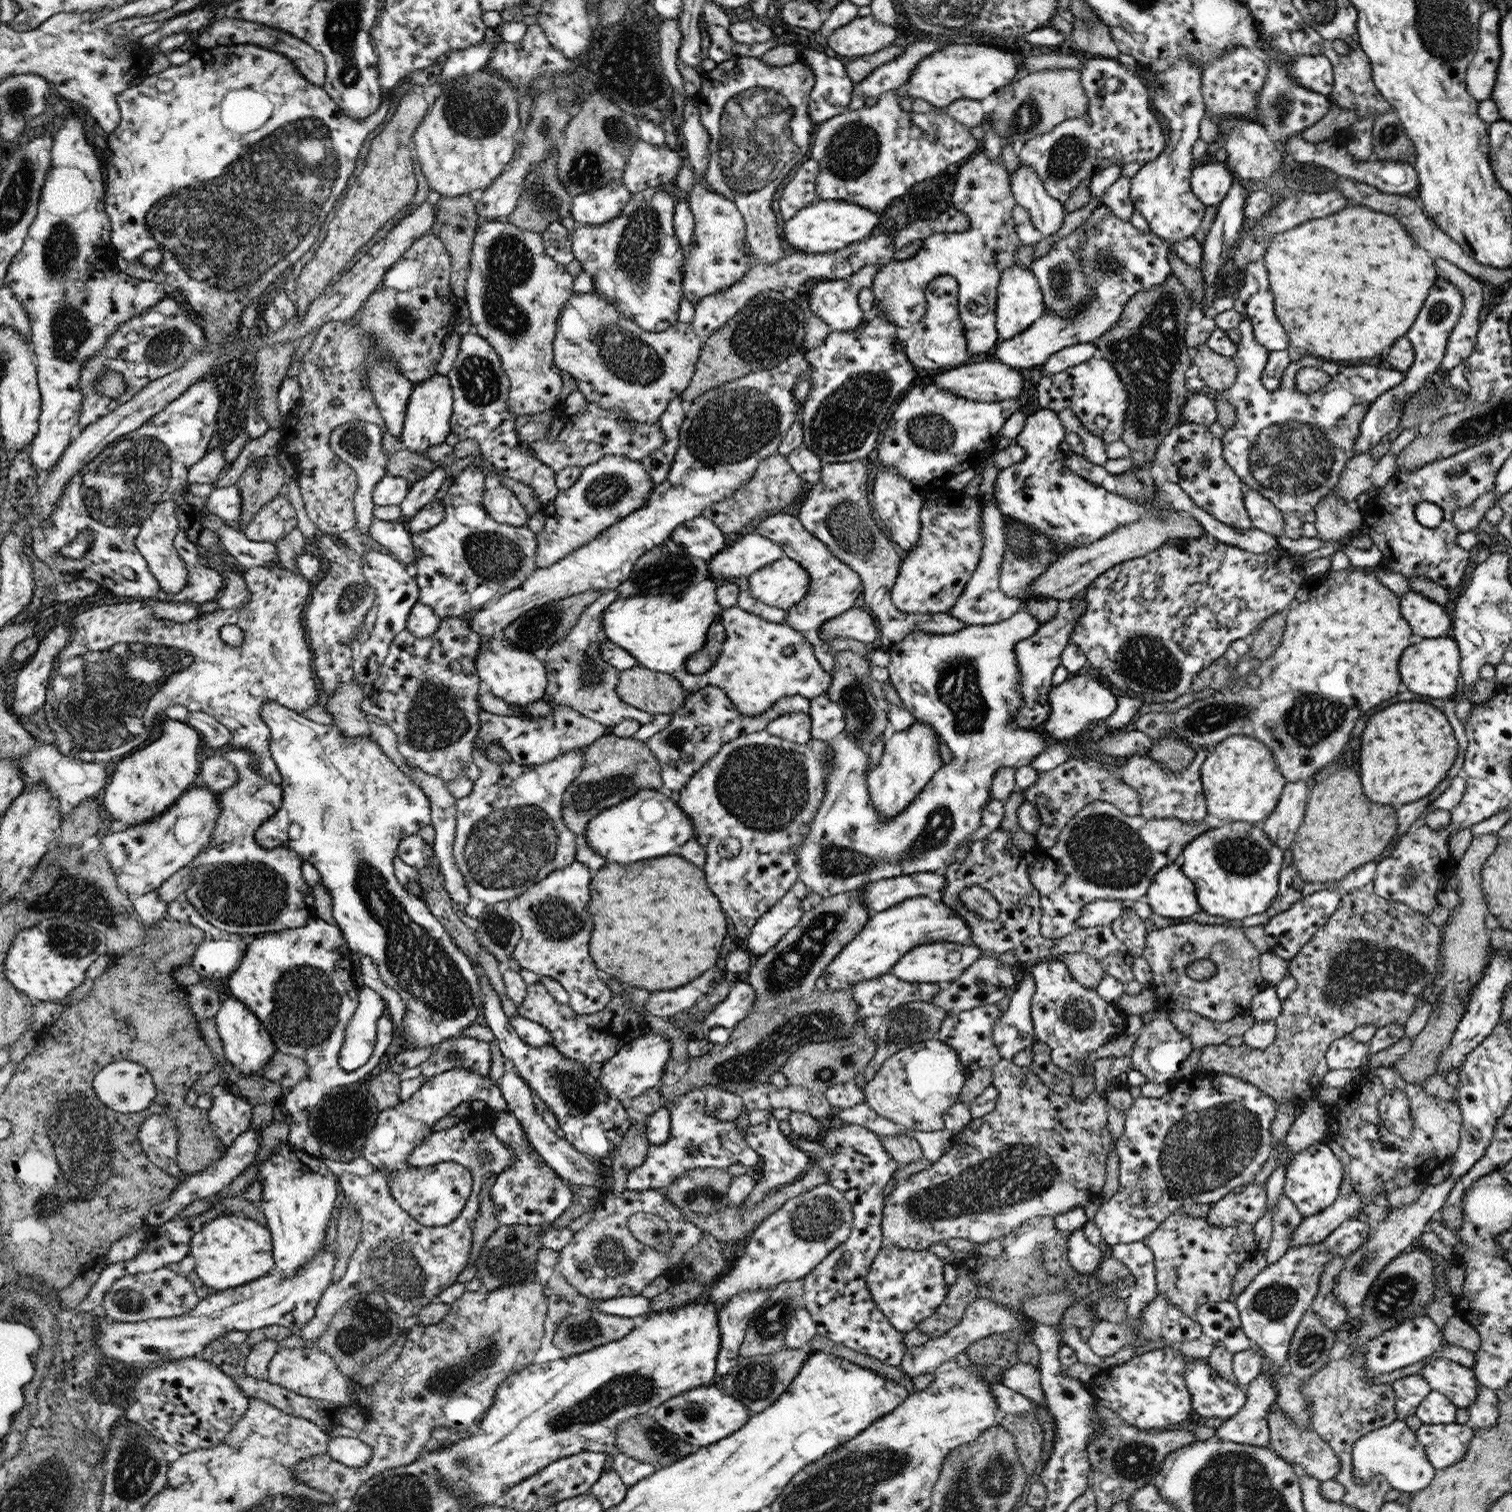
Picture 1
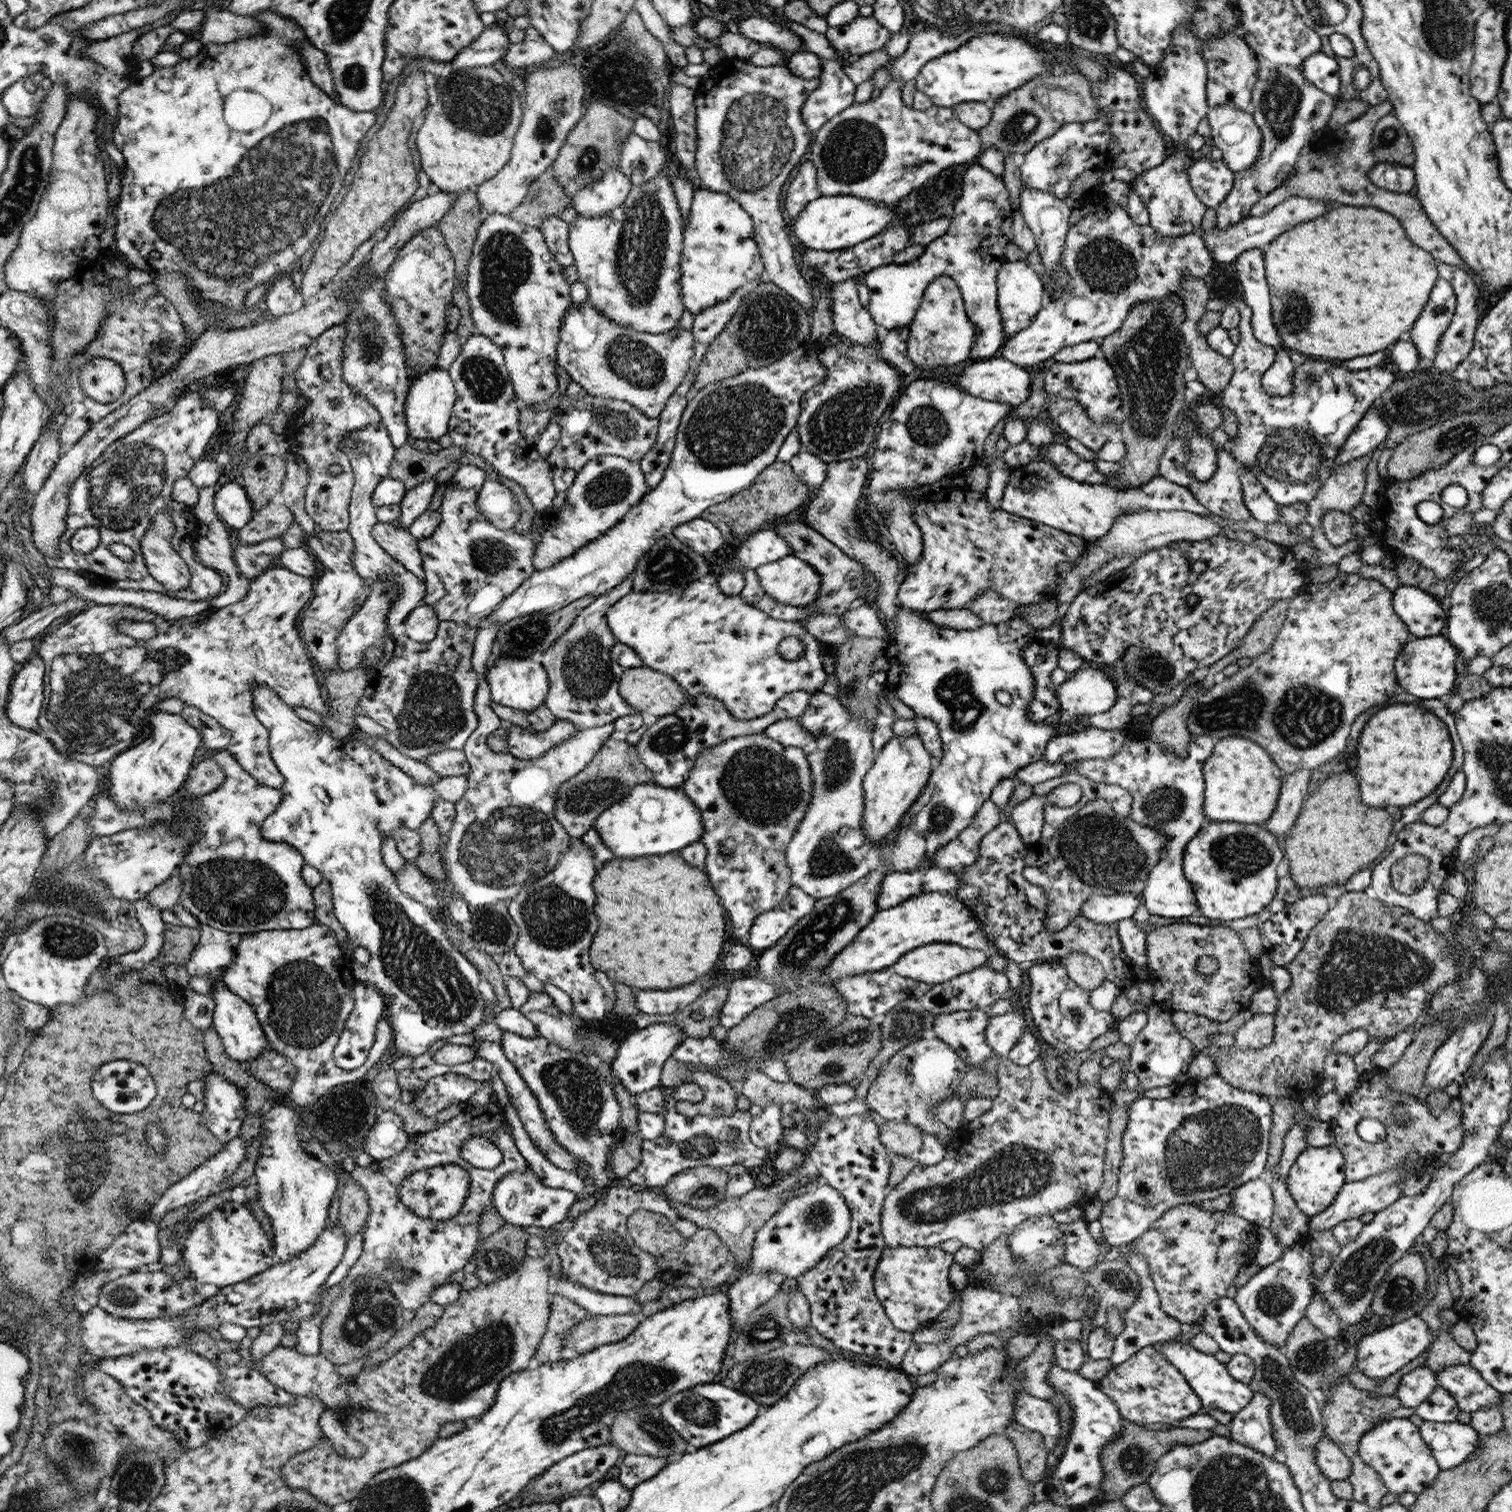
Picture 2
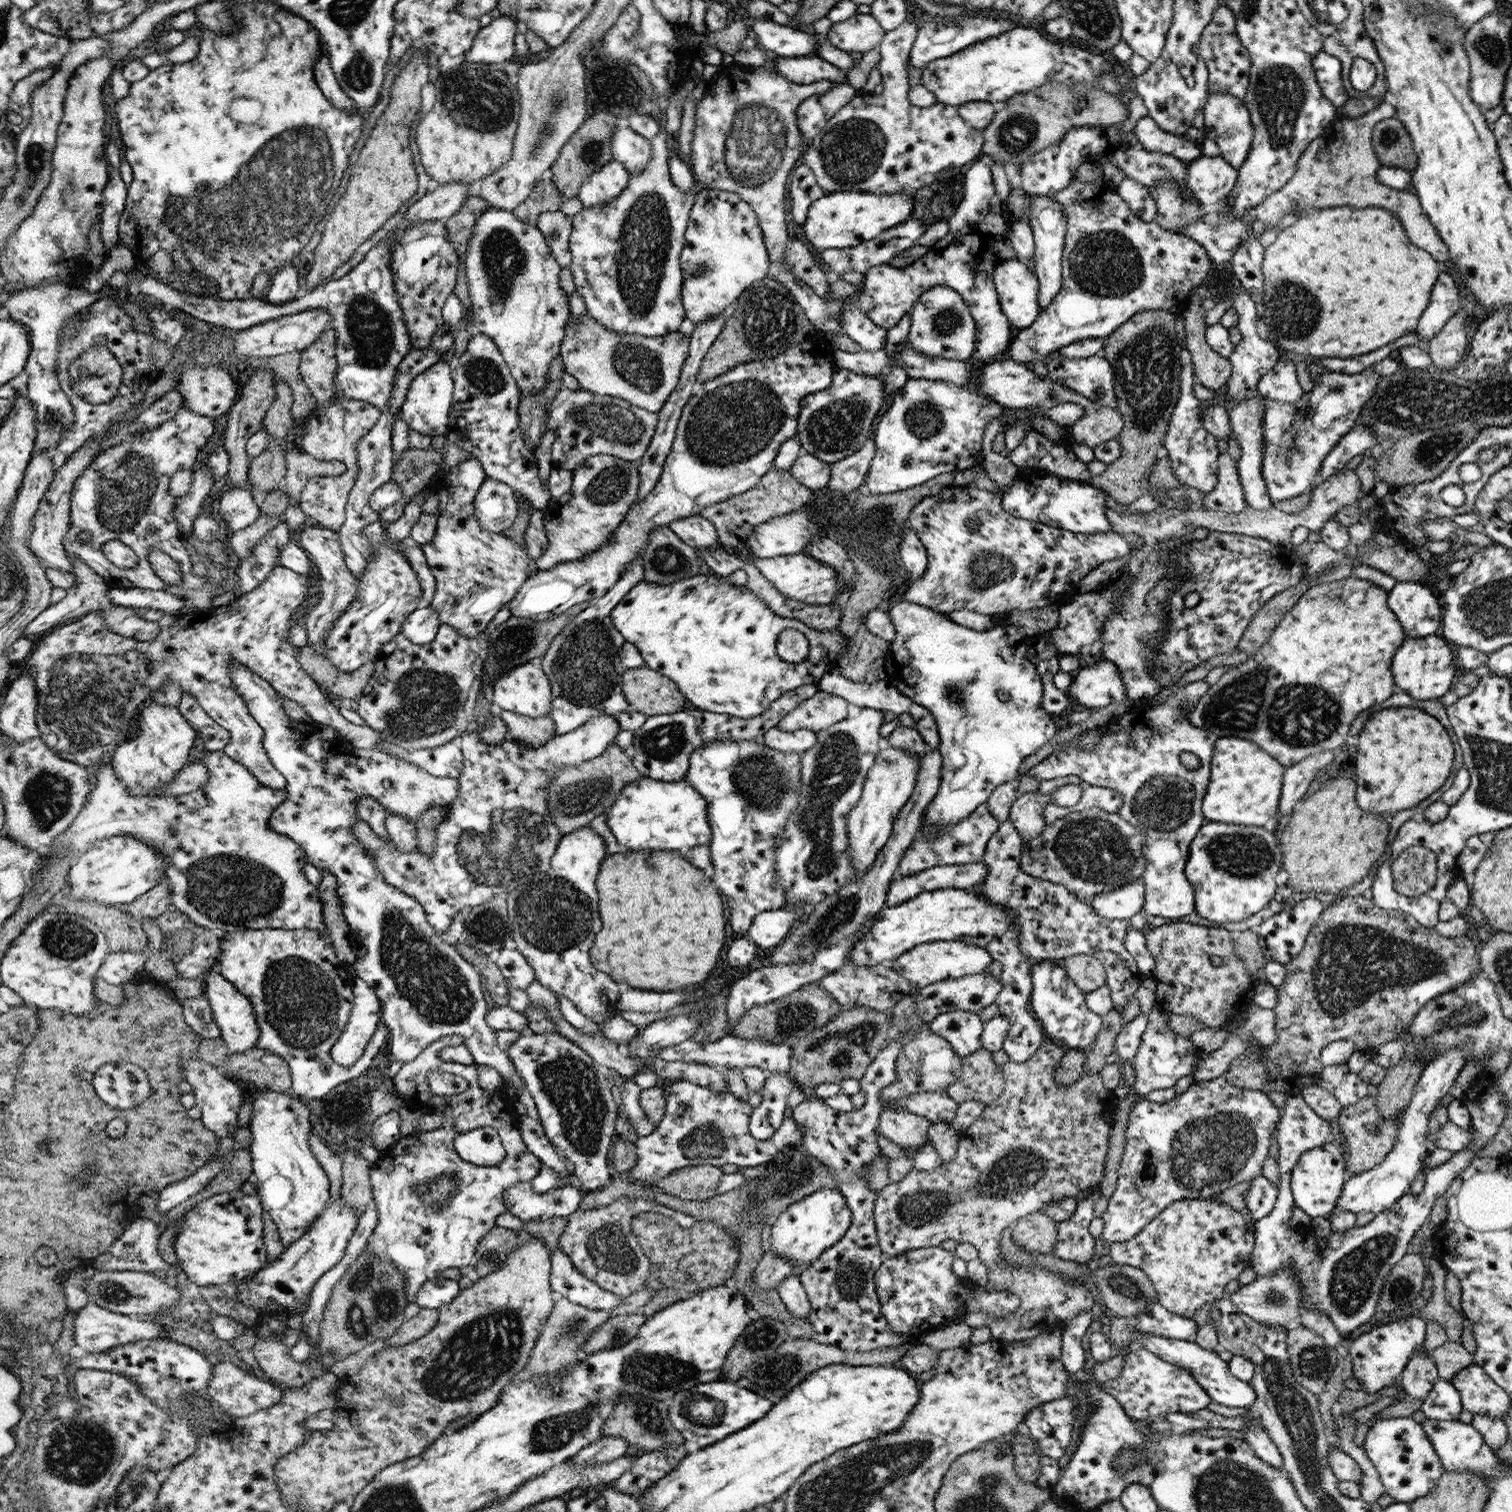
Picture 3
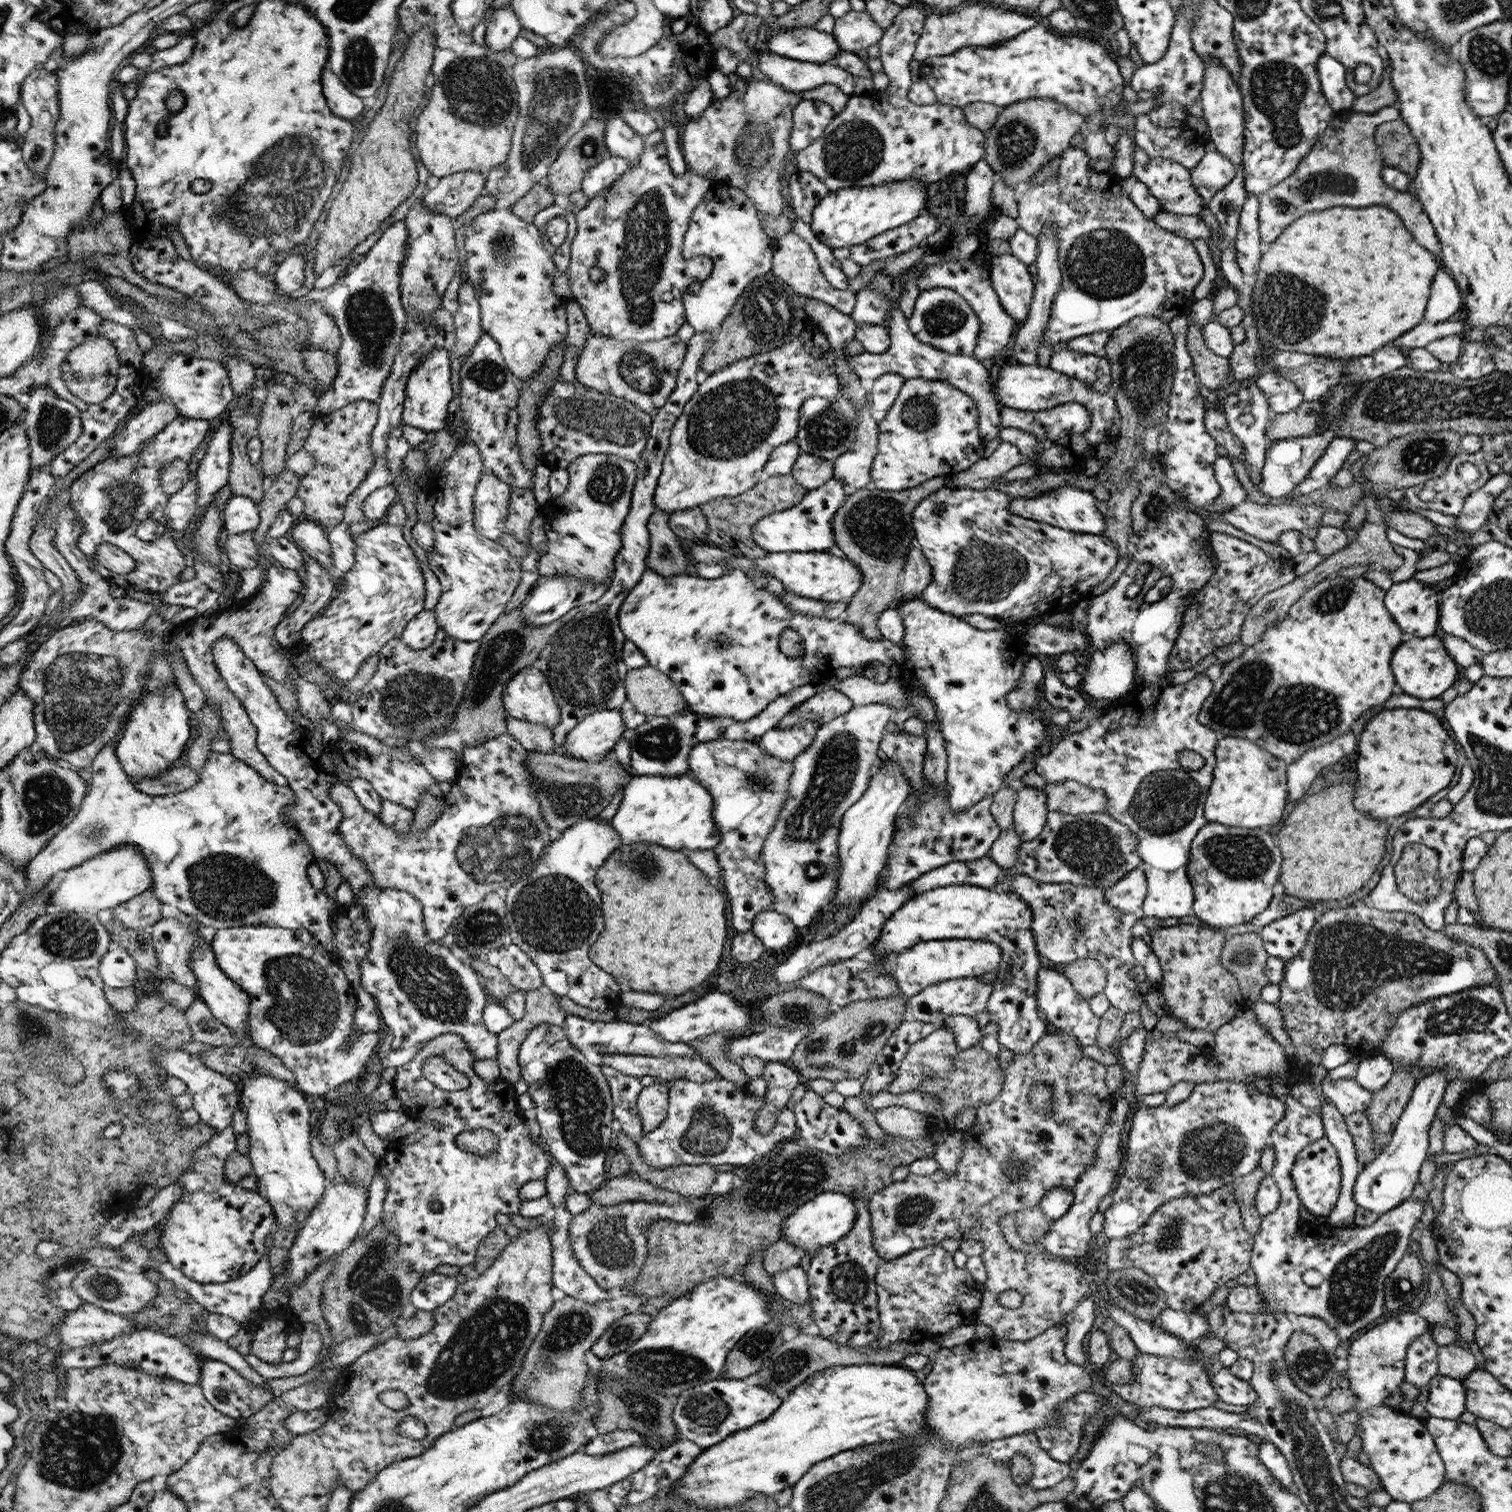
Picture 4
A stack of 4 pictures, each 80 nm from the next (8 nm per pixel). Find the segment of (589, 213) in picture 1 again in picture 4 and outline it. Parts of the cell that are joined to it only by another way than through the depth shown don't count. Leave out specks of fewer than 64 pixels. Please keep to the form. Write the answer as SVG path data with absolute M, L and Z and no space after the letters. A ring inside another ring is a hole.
M608 154L596 166L593 166L584 178L582 192L591 200L595 196L613 187L621 176L629 170L629 161L624 157Z

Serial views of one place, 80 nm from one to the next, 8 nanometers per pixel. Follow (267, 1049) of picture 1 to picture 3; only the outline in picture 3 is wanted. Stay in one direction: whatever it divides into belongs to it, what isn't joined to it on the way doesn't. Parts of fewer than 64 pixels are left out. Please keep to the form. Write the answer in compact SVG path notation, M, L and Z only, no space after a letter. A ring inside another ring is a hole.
M216 965L211 967L201 979L204 983L204 995L210 1003L214 1020L222 1030L222 1040L227 1046L227 1052L244 1053L248 1049L254 1049L258 1044L260 1032L258 1032L255 1008L249 997L238 992L238 989L218 972Z

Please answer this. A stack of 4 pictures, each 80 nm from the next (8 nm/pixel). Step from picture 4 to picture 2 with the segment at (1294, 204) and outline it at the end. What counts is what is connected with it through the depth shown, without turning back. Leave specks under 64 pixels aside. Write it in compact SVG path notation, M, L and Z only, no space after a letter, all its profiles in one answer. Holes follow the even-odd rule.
M1387 102L1377 106L1371 106L1369 110L1357 120L1337 126L1336 128L1325 128L1321 132L1316 143L1308 146L1308 153L1300 154L1298 161L1298 172L1290 181L1284 182L1272 193L1261 196L1252 210L1249 217L1266 215L1282 204L1286 199L1293 196L1301 196L1311 199L1332 200L1348 206L1374 206L1384 212L1390 212L1400 220L1406 234L1414 244L1418 244L1422 250L1430 252L1440 262L1451 264L1467 270L1466 261L1459 256L1458 251L1442 236L1441 232L1432 225L1426 212L1422 209L1420 201L1413 193L1397 194L1390 190L1376 186L1369 178L1368 171L1378 162L1374 158L1372 147L1372 136L1375 124L1384 116L1393 113L1393 107Z

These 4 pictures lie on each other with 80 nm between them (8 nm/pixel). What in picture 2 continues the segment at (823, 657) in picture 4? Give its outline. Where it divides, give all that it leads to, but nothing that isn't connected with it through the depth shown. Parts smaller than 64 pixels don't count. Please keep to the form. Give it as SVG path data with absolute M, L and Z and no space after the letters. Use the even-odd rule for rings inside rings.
M716 572L686 587L662 592L630 592L625 598L609 608L610 630L617 636L617 642L636 651L642 660L642 667L666 673L675 678L689 699L698 696L712 696L720 700L736 718L753 719L773 710L778 700L790 692L804 691L814 695L822 691L829 672L824 667L824 654L831 652L814 638L798 621L774 620L759 608L746 603L739 596L726 596L720 591ZM796 637L804 643L804 654L796 660L784 660L778 654L778 645L783 638Z

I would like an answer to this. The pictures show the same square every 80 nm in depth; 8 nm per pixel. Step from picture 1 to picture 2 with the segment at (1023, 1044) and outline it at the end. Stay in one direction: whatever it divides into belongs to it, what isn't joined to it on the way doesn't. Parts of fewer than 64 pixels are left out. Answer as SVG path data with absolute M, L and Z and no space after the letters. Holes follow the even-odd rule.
M1020 996L1018 999L1020 1002L1012 1012L992 1017L986 1027L986 1042L997 1055L1008 1056L1010 1049L1018 1043L1026 1027L1032 1023L1025 1008L1026 997Z

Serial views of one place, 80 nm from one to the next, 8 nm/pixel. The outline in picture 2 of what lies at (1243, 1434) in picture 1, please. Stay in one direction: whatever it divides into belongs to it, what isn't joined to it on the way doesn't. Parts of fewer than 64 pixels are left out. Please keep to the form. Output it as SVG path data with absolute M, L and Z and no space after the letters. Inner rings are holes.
M1253 1391L1252 1400L1233 1413L1229 1438L1273 1458L1276 1440L1271 1430L1270 1405L1263 1392Z

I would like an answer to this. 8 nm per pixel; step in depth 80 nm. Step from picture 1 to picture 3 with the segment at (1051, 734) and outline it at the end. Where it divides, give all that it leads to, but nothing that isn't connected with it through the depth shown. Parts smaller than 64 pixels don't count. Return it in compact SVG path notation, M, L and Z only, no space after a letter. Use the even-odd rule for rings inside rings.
M1105 657L1096 660L1090 667L1079 669L1074 673L1073 681L1074 682L1070 684L1070 688L1065 690L1065 692L1068 693L1068 697L1070 697L1074 703L1078 706L1084 706L1084 708L1087 709L1100 710L1100 708L1106 708L1106 706L1113 702L1118 703L1124 700L1124 698L1128 699L1118 667Z

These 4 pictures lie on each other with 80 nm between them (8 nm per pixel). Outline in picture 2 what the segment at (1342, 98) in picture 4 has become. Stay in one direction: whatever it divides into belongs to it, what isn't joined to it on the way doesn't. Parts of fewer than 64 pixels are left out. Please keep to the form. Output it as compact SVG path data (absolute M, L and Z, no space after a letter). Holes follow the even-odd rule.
M1326 53L1310 55L1303 62L1306 80L1338 102L1340 100L1340 67L1338 61Z

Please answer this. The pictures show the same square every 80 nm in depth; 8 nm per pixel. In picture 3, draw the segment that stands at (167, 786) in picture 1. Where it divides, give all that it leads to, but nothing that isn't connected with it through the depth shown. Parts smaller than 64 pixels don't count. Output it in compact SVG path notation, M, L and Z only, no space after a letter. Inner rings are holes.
M150 702L140 714L138 732L122 742L110 757L118 780L130 794L158 796L159 790L173 784L188 764L190 750L196 742L196 732L180 714L178 707Z

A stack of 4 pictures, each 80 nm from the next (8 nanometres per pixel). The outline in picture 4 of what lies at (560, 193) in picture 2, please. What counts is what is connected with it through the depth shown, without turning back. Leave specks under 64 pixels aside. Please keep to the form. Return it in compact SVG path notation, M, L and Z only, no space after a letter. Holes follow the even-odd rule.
M540 182L535 184L522 198L510 206L510 212L515 213L521 220L532 223L536 213L552 206L555 194L550 190L548 184Z

